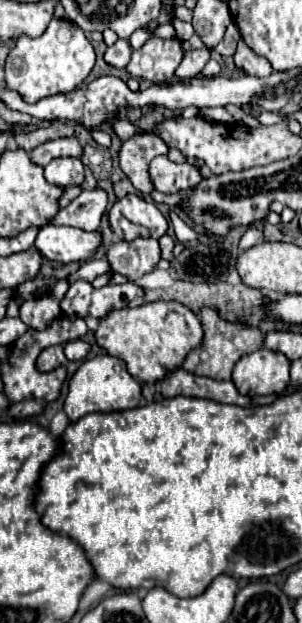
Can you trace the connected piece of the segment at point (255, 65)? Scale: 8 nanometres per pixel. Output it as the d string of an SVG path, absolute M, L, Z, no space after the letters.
M242 40L236 46L234 52L234 64L244 70L246 74L254 74L254 76L268 76L272 72L272 66L266 58L258 56L256 52L252 52Z

